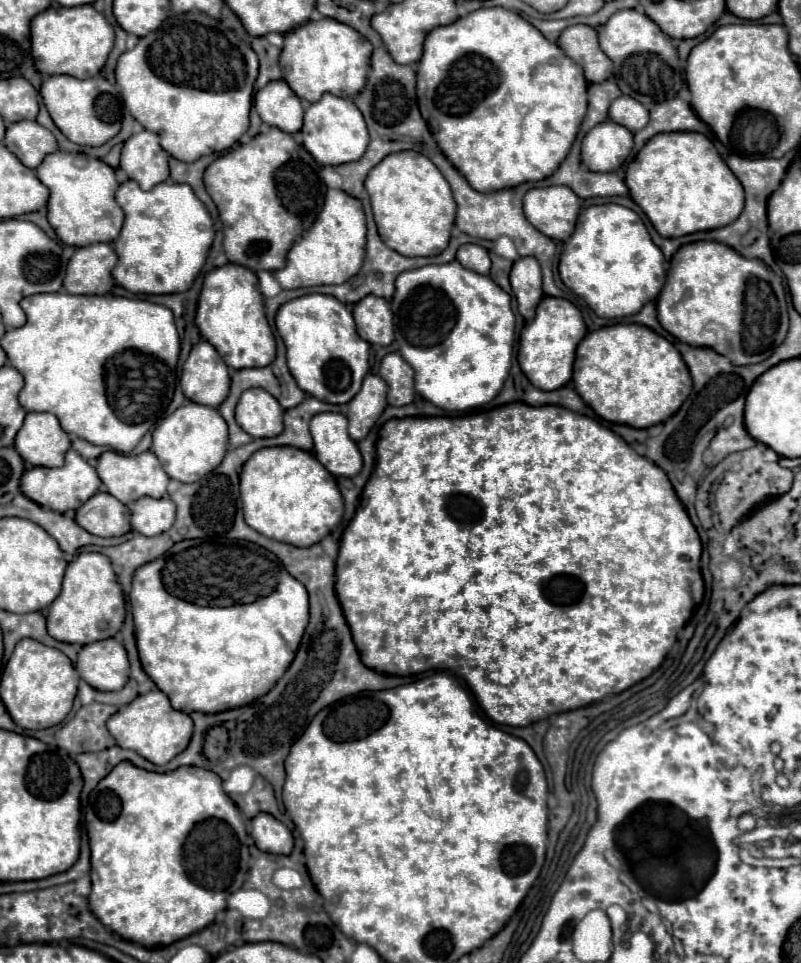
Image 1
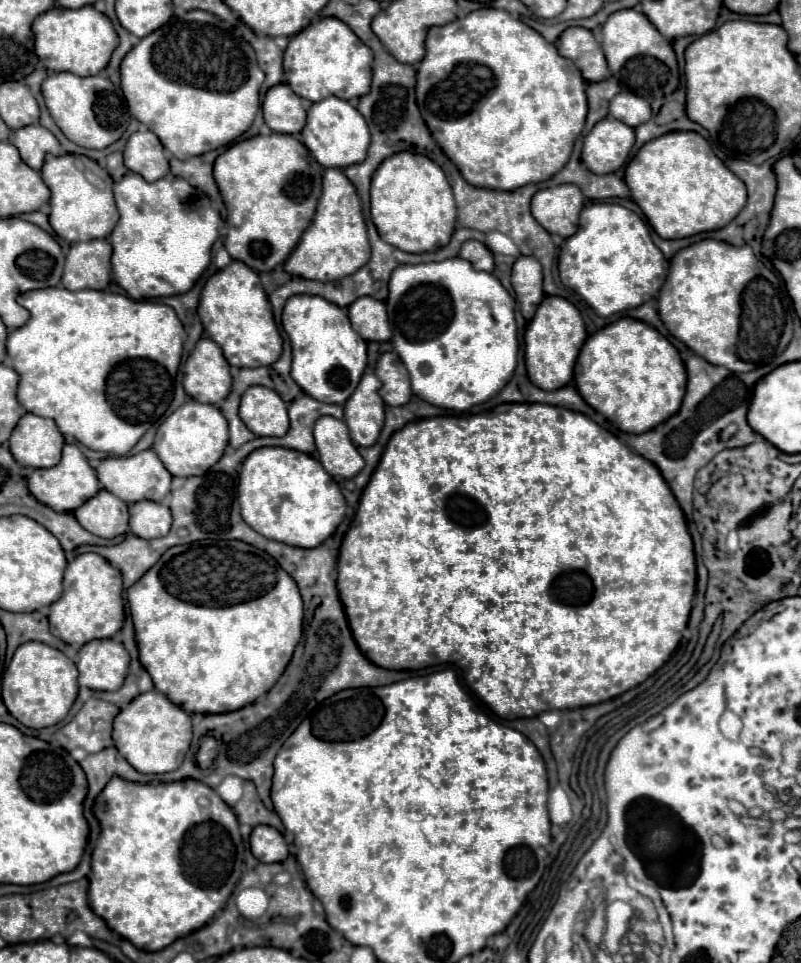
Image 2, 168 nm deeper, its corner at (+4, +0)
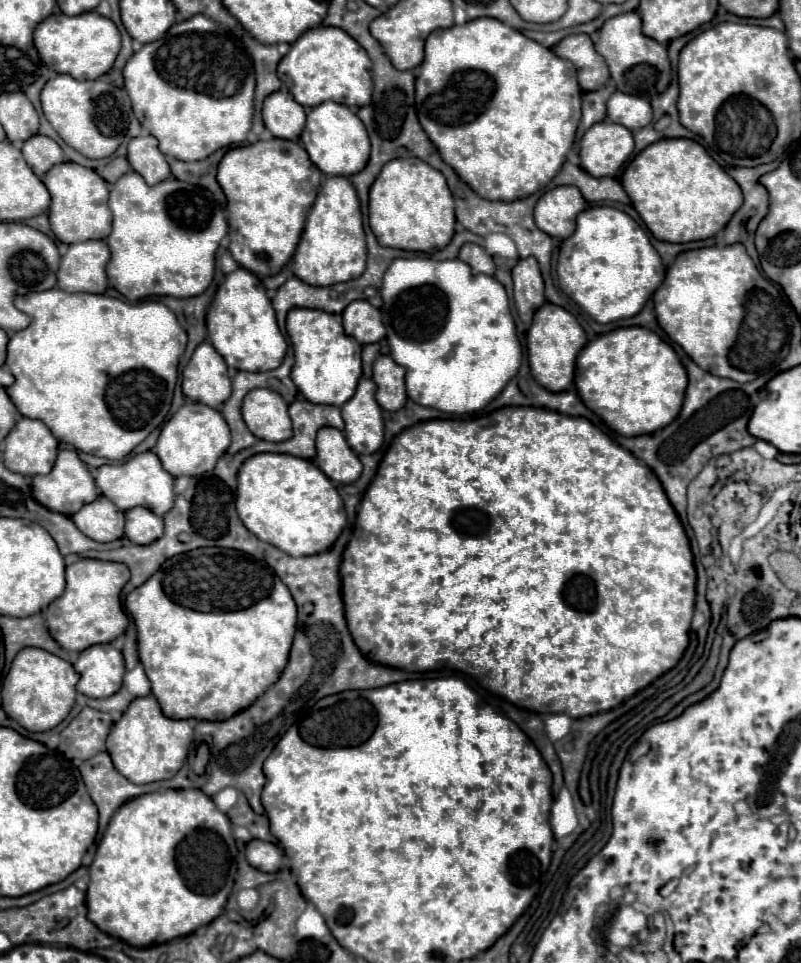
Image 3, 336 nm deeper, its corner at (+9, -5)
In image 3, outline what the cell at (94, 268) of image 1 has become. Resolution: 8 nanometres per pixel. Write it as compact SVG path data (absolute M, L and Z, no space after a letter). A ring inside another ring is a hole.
M84 241L68 247L68 253L60 261L58 287L62 291L90 291L104 293L106 263L110 259L108 245L104 241Z

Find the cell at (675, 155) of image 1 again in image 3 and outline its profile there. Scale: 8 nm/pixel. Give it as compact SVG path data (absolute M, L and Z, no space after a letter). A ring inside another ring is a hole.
M660 139L648 145L624 169L622 187L650 233L656 239L668 243L688 243L716 235L726 227L726 223L742 205L742 191L738 183L706 153L702 145L690 139Z

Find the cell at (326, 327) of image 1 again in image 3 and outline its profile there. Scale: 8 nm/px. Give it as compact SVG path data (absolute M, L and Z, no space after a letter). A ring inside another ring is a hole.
M296 307L286 315L286 331L294 347L294 367L290 377L298 391L310 403L336 407L346 403L354 395L358 379L362 377L362 345L344 333L342 315Z

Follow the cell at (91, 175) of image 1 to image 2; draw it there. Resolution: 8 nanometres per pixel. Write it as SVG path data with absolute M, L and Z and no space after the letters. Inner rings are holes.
M65 154L47 158L41 176L51 190L49 222L61 238L69 242L89 242L111 234L119 220L119 212L113 200L113 180L105 168L87 156Z

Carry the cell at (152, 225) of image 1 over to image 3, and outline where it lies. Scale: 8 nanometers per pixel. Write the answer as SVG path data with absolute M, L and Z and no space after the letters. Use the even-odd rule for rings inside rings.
M128 171L118 179L110 191L108 207L114 215L114 227L106 243L110 247L110 261L106 265L108 284L120 291L128 301L138 301L144 297L194 297L206 291L214 277L214 255L220 239L226 235L228 223L224 211L216 205L212 193L204 187L196 187L174 177L150 187L144 179Z

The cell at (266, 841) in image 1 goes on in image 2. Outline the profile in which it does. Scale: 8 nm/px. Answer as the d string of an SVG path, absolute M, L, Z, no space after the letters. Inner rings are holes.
M255 826L251 832L251 852L259 862L283 862L289 854L283 836L273 826Z

